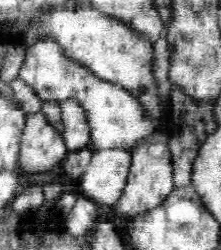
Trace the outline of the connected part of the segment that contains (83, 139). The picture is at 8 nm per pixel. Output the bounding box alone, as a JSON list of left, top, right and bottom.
[60,98,91,151]

